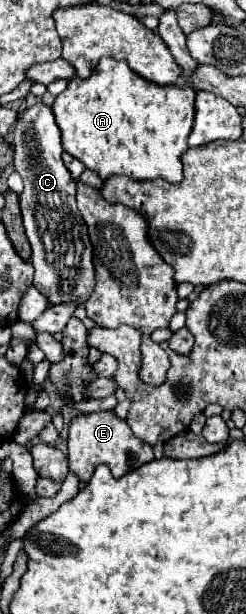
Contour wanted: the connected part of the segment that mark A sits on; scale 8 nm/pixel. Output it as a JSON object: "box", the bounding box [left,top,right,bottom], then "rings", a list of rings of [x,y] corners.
{"box":[53,57,195,183],"rings":[[[101,57],[89,79],[69,79],[67,89],[53,101],[53,113],[63,135],[63,149],[79,159],[87,169],[97,171],[101,179],[127,175],[137,181],[161,177],[169,183],[179,183],[183,179],[183,165],[179,157],[187,151],[187,137],[195,117],[193,103],[195,89],[181,85],[155,85],[133,73],[125,61]]]}

